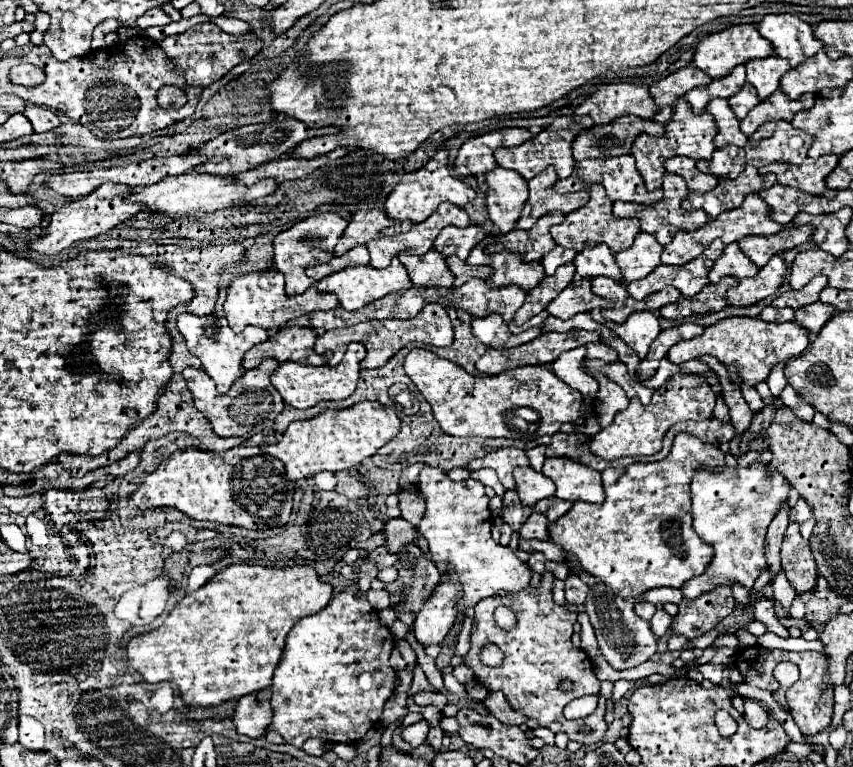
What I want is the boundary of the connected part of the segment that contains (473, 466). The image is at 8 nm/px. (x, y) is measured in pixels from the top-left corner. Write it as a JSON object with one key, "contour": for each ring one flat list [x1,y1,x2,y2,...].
{"contour":[[497,448,493,452,489,452,483,458,471,460,467,464,469,470,479,470,479,468,493,468,499,474,499,480,505,488,515,488,515,480,513,480,513,468,515,466,529,466,527,454,525,450,519,448]]}

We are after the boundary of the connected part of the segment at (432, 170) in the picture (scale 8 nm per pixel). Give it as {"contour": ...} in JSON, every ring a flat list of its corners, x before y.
{"contour":[[437,150,435,156,425,166,401,176,401,182,393,188,393,192,385,200,385,212,393,220,411,220,417,224,417,222,423,222,425,218,429,218,431,212,441,202,465,206,473,198,475,198,475,190,469,184,451,176,451,172,447,168,447,150]]}

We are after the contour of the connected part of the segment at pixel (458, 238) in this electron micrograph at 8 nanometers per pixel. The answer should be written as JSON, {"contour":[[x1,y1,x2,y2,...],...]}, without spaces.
{"contour":[[471,224,469,228,459,228,459,226,445,226,441,234,435,240,435,250,441,252,443,256,457,254,461,260,467,260,471,248,479,244,487,236,483,226]]}

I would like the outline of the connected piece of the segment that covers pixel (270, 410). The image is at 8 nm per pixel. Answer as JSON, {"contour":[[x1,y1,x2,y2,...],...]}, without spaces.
{"contour":[[263,360,257,368,245,370,245,374,241,374,241,378,229,388,227,394,217,392,213,380,209,380,209,376,205,376,203,368,189,366,183,370,183,378,193,396,193,406,205,414,205,418,211,422,213,432,217,436,223,436,223,438,245,436,251,426,255,426,257,422,263,422,263,420,271,420,283,410,283,398,269,382,269,376,273,374,273,370,277,366,279,366,277,360]]}

